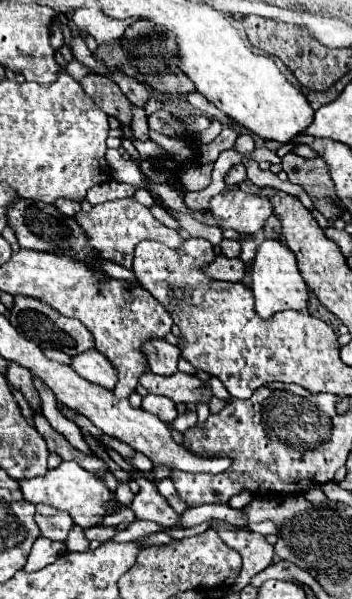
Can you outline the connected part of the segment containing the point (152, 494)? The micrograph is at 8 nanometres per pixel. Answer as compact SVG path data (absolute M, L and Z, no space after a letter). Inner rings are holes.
M131 466L131 472L133 472L133 480L141 486L139 494L131 502L131 510L135 512L135 518L137 520L153 520L165 528L171 528L173 524L177 524L177 512L157 492L157 486L151 480L147 480L133 466Z

